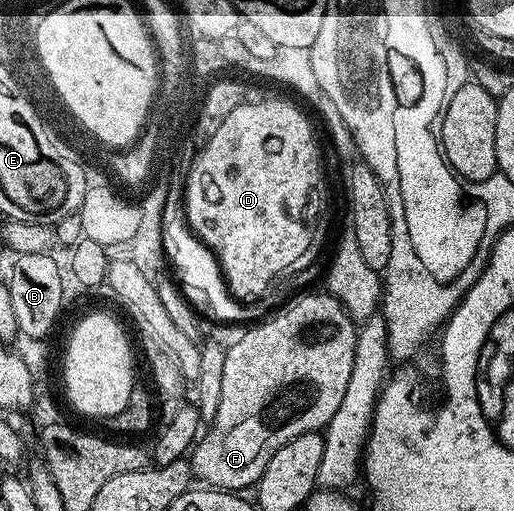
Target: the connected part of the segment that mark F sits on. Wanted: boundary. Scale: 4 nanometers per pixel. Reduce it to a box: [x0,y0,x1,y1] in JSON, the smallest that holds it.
[190,294,357,490]

